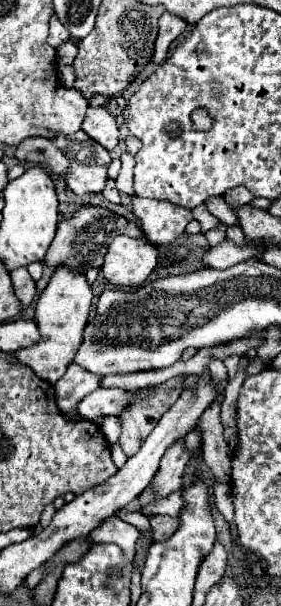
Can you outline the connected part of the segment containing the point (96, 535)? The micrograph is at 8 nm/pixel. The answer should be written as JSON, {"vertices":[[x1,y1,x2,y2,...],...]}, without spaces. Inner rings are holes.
{"vertices":[[115,515,109,517,89,537,97,543,115,543,115,545,119,545,119,549,123,551,123,557,127,561,135,561,139,531,133,525,121,521,119,517,115,517]]}

